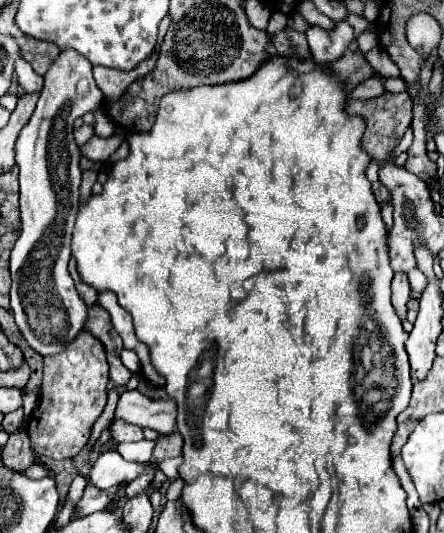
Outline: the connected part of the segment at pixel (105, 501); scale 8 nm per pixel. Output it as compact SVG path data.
M93 484L87 486L81 502L79 502L77 508L75 508L75 516L87 516L87 514L91 514L91 512L105 510L105 508L113 502L115 494L117 494L119 490L123 490L125 486L127 486L127 484L119 484L117 488L109 488L109 490L93 488Z

